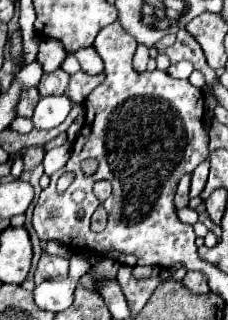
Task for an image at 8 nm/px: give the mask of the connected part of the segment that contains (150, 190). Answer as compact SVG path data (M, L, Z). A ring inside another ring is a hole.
M113 22L105 26L95 42L93 42L97 54L101 56L105 64L105 80L87 96L85 100L85 124L81 130L81 136L75 140L71 148L69 162L51 176L49 188L45 188L37 200L37 206L33 210L33 226L37 230L37 236L43 242L57 240L69 248L77 250L89 250L103 258L117 260L125 266L159 266L159 268L171 268L177 262L183 262L189 270L201 270L207 274L207 262L203 262L197 256L195 246L195 232L193 226L179 222L173 198L177 192L177 184L183 174L191 174L207 156L209 156L209 134L203 122L205 104L203 104L203 92L197 90L189 80L175 80L167 72L153 70L137 74L131 66L131 58L135 54L137 42L131 38L119 22ZM85 158L99 160L99 168L93 176L85 176L81 172L81 162ZM73 172L73 184L65 194L57 194L55 184L61 174ZM99 180L112 181L112 194L109 201L103 202L103 206L109 212L109 222L103 232L91 232L89 218L95 212L95 208L101 204L97 196L93 194L93 184ZM77 210L83 210L83 220L77 220Z

